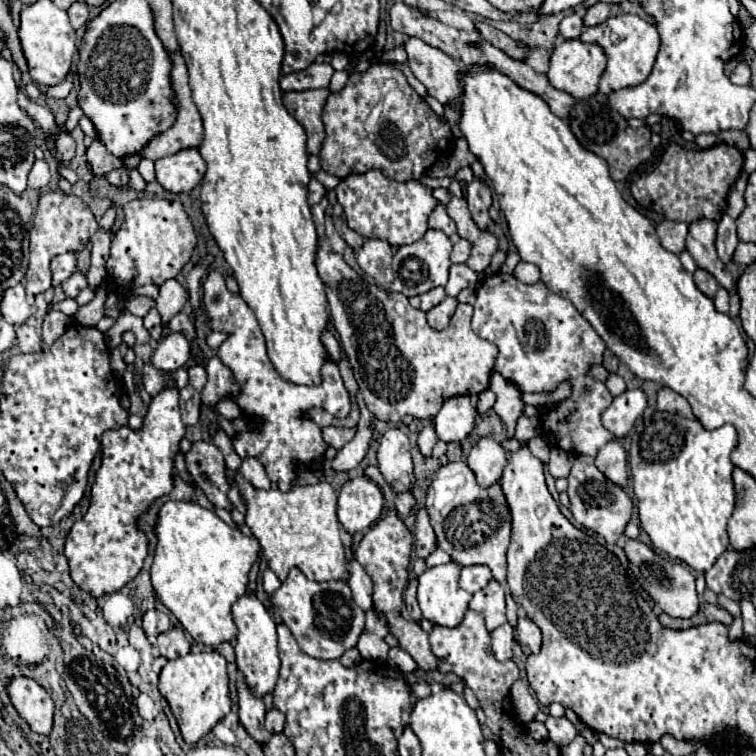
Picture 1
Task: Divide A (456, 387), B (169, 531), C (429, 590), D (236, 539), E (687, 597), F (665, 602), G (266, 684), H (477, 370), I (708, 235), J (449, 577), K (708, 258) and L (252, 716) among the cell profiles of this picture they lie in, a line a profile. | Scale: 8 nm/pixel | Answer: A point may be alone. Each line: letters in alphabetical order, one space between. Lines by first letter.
A H
B D
C J
E F
G
I K
L

